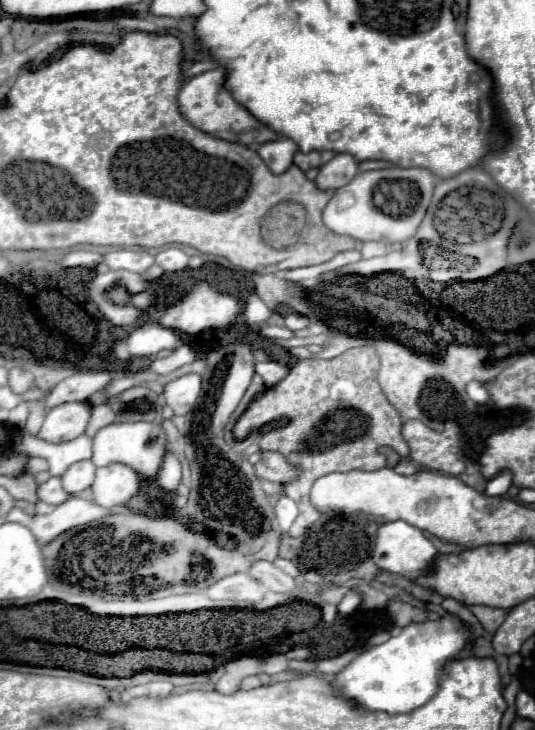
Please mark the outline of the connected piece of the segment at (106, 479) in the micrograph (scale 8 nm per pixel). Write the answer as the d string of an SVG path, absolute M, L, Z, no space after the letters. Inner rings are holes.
M111 463L97 469L93 483L93 501L101 507L113 507L127 503L139 493L139 475L123 463Z

